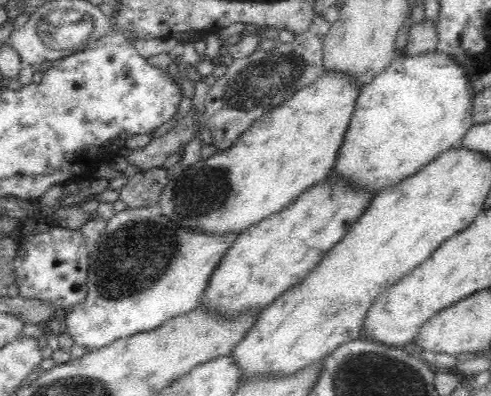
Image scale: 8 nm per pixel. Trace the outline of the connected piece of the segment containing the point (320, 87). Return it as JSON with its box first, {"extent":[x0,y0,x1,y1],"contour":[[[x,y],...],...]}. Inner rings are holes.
{"extent":[158,72,358,237],"contour":[[[323,72],[318,80],[301,88],[280,103],[279,107],[255,120],[230,148],[218,150],[214,155],[200,159],[170,178],[158,196],[159,212],[178,229],[217,237],[230,233],[238,236],[243,230],[283,211],[292,201],[298,200],[302,193],[320,184],[330,174],[342,138],[348,130],[358,95],[358,85],[352,75],[348,77]]]}

